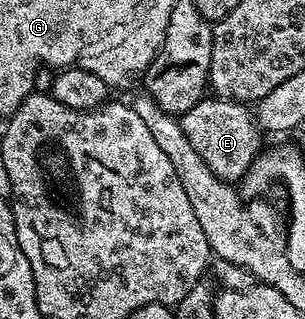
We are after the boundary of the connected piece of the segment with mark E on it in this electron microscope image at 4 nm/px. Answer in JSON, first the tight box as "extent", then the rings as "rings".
{"extent":[180,98,263,182],"rings":[[[203,98],[192,106],[192,110],[182,113],[180,123],[192,150],[200,154],[216,178],[231,182],[241,181],[252,166],[255,156],[263,151],[263,133],[260,131],[251,109],[234,100]]]}

